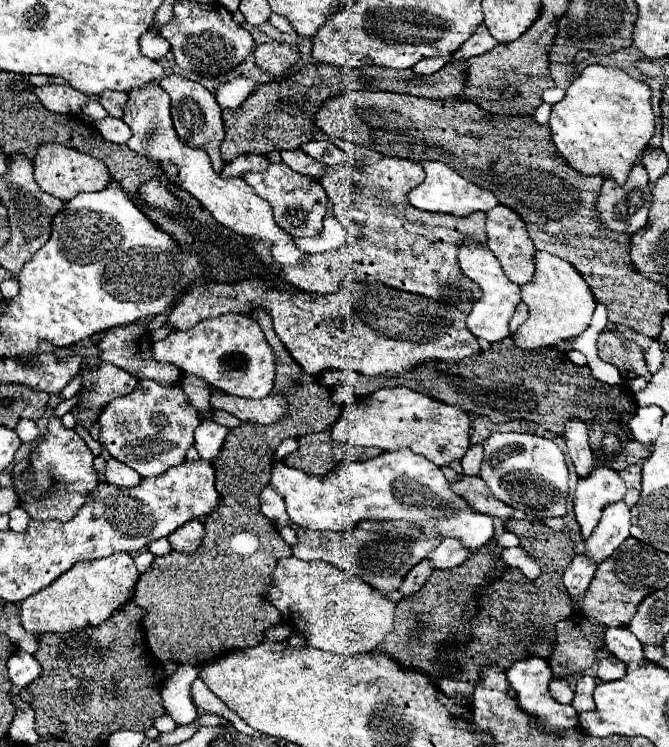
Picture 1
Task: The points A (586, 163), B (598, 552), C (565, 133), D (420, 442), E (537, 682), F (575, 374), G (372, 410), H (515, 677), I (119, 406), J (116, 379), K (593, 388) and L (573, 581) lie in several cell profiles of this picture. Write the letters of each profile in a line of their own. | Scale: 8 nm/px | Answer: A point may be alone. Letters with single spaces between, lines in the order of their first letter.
A C
B
D G
E H
F K
I
J
L

